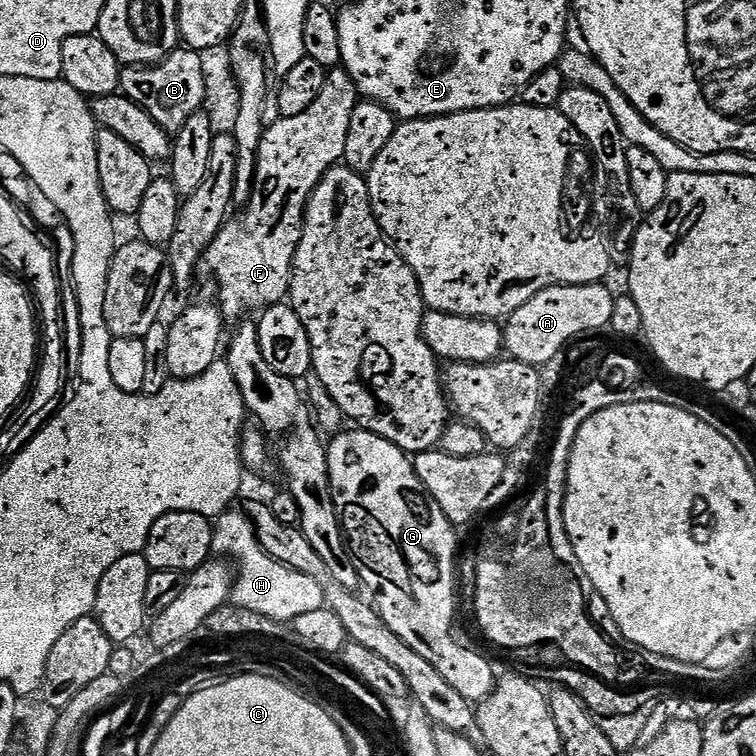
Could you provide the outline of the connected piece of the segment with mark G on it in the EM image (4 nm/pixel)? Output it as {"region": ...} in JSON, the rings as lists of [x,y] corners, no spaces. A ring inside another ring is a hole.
{"region":[[[341,430],[331,437],[330,443],[327,445],[328,469],[330,470],[330,486],[332,487],[334,506],[340,519],[340,529],[344,531],[344,541],[348,544],[348,552],[354,558],[354,566],[360,575],[361,585],[365,589],[368,587],[372,591],[373,597],[371,596],[371,599],[374,601],[376,611],[380,613],[380,616],[386,622],[386,626],[390,626],[390,630],[394,630],[394,634],[398,634],[398,638],[402,638],[402,642],[406,642],[406,646],[410,646],[410,650],[418,650],[418,654],[422,654],[422,658],[426,658],[426,662],[430,662],[430,666],[434,666],[434,670],[438,670],[438,674],[442,674],[442,678],[446,678],[446,682],[450,682],[450,686],[454,686],[454,690],[458,690],[458,694],[462,694],[462,698],[473,702],[482,701],[495,688],[498,672],[492,669],[491,662],[482,653],[476,652],[477,649],[475,647],[458,646],[450,638],[450,630],[458,620],[458,616],[456,616],[457,529],[446,518],[446,514],[442,514],[438,502],[434,502],[432,495],[422,486],[422,482],[412,465],[409,453],[403,452],[401,448],[394,446],[394,442],[390,442],[373,432],[363,430],[352,431],[356,432]]]}

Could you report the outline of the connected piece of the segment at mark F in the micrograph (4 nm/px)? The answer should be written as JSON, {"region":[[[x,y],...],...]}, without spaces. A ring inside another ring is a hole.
{"region":[[[342,66],[333,68],[327,73],[318,100],[308,110],[293,117],[277,118],[265,127],[264,136],[260,139],[260,150],[256,155],[256,182],[252,198],[243,209],[244,216],[237,220],[229,219],[206,253],[206,266],[208,264],[209,270],[216,275],[216,284],[220,287],[218,303],[225,321],[236,322],[249,314],[259,313],[273,304],[281,303],[289,295],[294,254],[298,250],[298,242],[302,242],[308,200],[316,191],[320,179],[343,161],[346,134],[350,134],[350,118],[357,103],[356,83],[351,74]]]}

